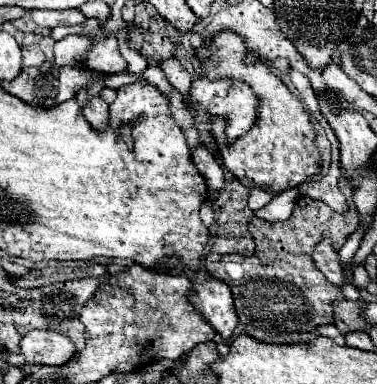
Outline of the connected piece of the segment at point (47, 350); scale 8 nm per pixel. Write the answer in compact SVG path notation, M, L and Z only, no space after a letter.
M28 332L20 342L22 354L26 356L26 366L42 366L52 364L60 366L74 356L74 344L68 336L56 332Z

